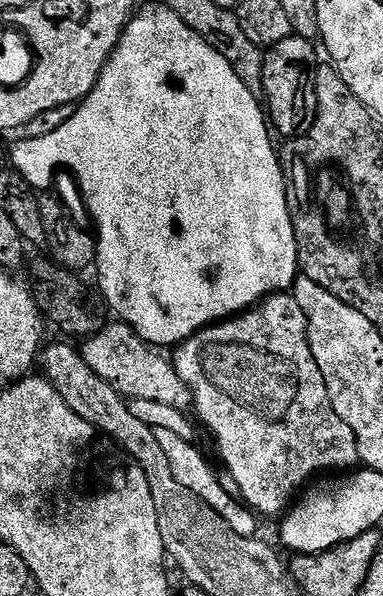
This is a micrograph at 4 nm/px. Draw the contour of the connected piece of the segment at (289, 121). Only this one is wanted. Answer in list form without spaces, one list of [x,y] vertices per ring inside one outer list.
[[[292,34],[285,42],[277,42],[266,49],[263,58],[263,91],[265,112],[269,124],[283,136],[303,136],[310,133],[317,114],[317,86],[315,71],[319,69],[321,57],[315,53],[316,45],[310,40]]]

